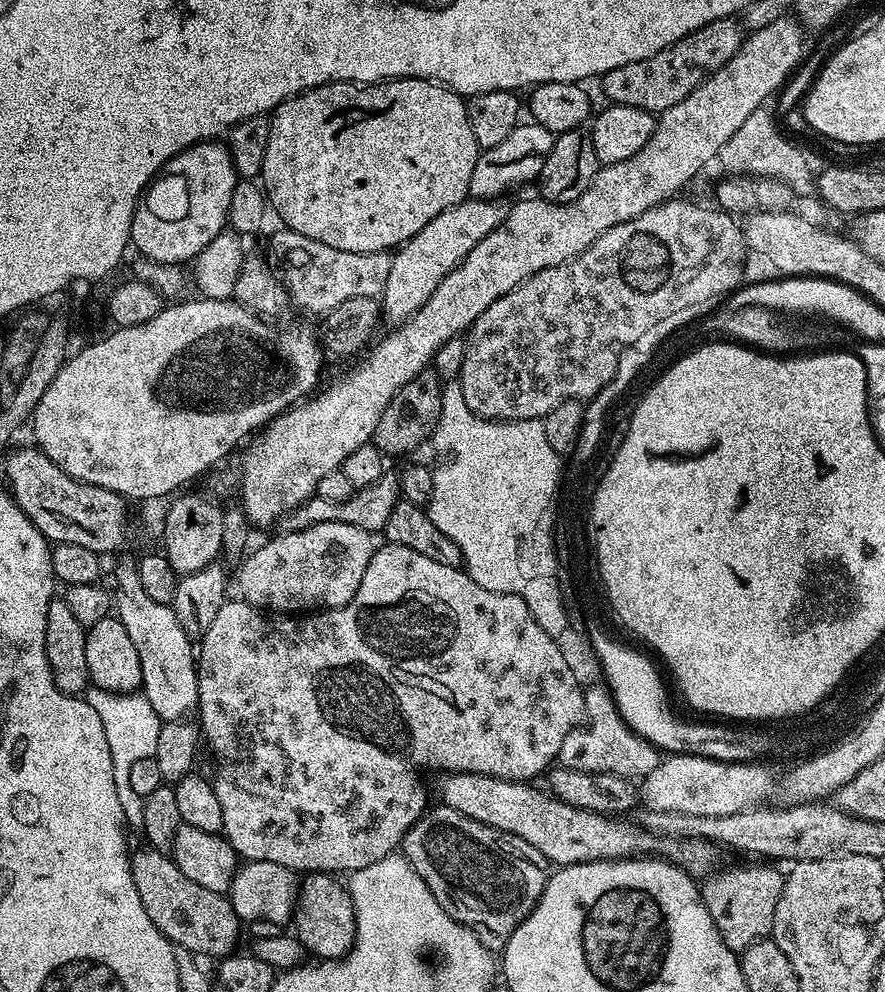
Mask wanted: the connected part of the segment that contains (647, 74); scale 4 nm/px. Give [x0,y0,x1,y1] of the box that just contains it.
[602,18,738,114]

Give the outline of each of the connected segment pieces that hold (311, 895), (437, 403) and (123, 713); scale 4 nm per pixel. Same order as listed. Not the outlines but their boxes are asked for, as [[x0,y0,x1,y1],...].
[[294,872,356,961],[371,370,443,458],[82,686,161,797]]

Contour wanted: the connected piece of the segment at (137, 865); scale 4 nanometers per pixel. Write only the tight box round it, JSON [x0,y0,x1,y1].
[130,846,242,958]

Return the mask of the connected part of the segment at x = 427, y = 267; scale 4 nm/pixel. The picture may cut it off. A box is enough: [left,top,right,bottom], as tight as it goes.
[382,198,509,326]

